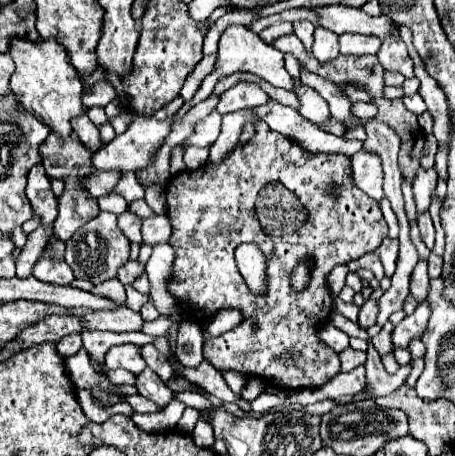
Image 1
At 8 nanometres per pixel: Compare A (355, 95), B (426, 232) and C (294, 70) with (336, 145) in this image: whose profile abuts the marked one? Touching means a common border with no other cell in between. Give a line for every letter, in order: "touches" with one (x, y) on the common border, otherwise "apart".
A: apart
B: apart
C: apart

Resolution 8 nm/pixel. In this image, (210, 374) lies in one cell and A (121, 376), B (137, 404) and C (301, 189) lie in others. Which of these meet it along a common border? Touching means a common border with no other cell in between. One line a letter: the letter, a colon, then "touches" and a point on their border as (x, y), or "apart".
A: apart
B: apart
C: touches (212, 365)

